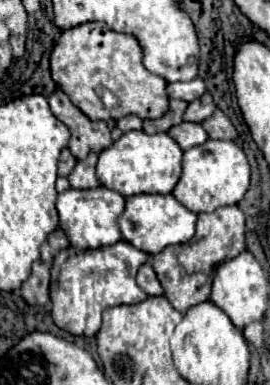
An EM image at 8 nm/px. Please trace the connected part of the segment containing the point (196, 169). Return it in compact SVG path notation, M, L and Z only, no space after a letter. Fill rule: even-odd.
M207 139L203 145L183 153L183 173L173 189L173 197L193 213L215 211L225 205L237 205L249 189L249 177L247 155L237 143Z

